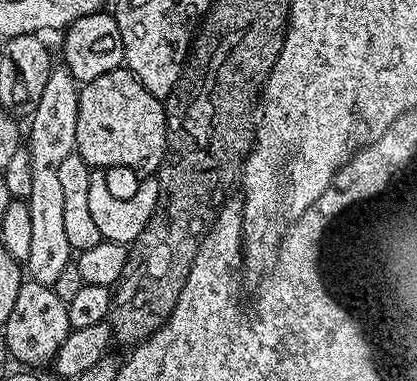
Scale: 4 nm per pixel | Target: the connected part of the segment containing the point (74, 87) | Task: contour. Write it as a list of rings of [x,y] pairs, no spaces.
[[[53,69],[50,80],[46,84],[46,92],[42,92],[42,100],[38,100],[36,109],[30,115],[32,127],[29,130],[27,127],[26,130],[26,149],[32,158],[32,187],[30,188],[30,196],[26,199],[30,208],[30,220],[32,221],[32,247],[26,263],[26,274],[31,281],[43,286],[52,287],[54,280],[58,280],[62,268],[70,265],[74,258],[74,251],[70,239],[66,237],[66,227],[62,220],[64,216],[63,197],[62,184],[58,181],[58,166],[62,164],[62,160],[66,160],[66,156],[74,153],[76,148],[79,99],[80,86],[76,79],[68,73],[67,69]]]

